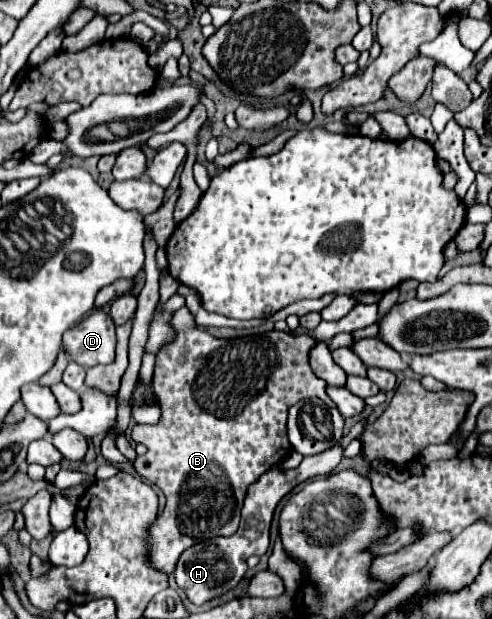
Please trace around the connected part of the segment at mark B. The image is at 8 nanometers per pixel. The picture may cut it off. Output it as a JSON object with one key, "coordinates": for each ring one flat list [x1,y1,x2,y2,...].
{"coordinates":[[183,307,173,317,177,339,159,351,155,363,153,389,161,403,161,421,157,425,135,425,131,431,131,439,147,447,147,453,133,463,137,475,155,483,167,497,163,513,157,515,147,531,147,563,165,575,173,573,179,555,193,543,237,531,239,511,249,483,283,461,291,451,285,431,289,407,309,397,319,397,327,405,335,405,325,393,327,383,309,367,309,347,315,339,307,335,293,337,277,329,261,335,219,339,195,325,179,333,179,317,191,317,189,309]]}

